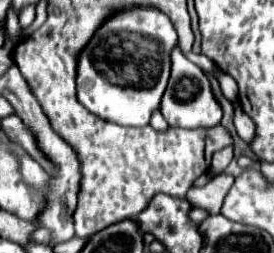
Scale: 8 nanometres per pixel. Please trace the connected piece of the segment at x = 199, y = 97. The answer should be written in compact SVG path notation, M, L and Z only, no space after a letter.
M179 49L173 51L171 61L173 61L173 67L171 67L169 85L167 85L165 95L161 99L161 113L167 119L167 123L171 127L185 127L185 129L219 125L221 107L211 93L211 85L209 85L209 79L205 77L205 73L195 63L187 61Z

